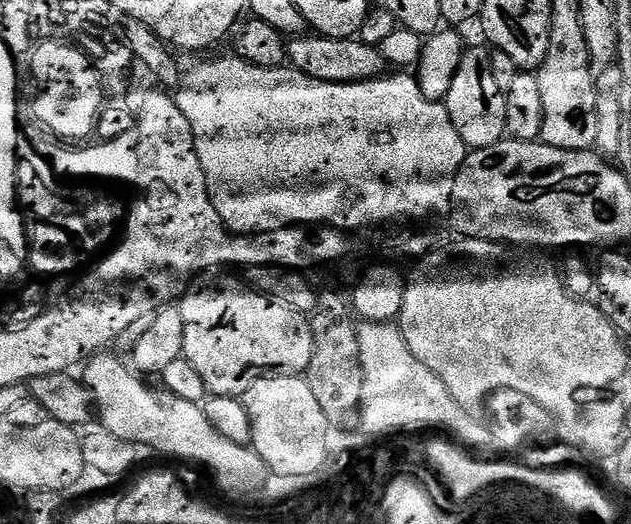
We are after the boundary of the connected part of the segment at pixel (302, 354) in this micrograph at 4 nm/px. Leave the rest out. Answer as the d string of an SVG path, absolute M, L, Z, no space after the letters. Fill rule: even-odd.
M213 273L201 277L180 296L179 306L183 313L184 359L190 363L205 382L210 396L244 396L245 390L255 381L267 377L304 376L307 365L311 365L313 352L313 330L303 313L291 309L278 299L269 299L250 289L240 278L232 279L229 273Z

